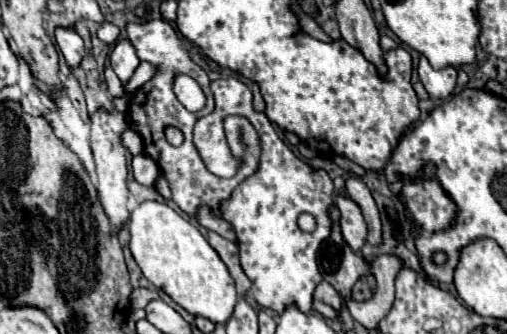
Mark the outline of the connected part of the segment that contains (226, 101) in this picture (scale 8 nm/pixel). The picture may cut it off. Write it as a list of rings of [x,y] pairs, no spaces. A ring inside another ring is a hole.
[[[233,77],[217,79],[211,83],[211,91],[215,95],[215,107],[217,107],[219,115],[247,115],[247,119],[253,123],[253,127],[259,131],[259,137],[261,137],[259,171],[255,175],[247,177],[247,181],[243,181],[241,185],[237,185],[229,199],[219,203],[223,219],[227,219],[237,233],[237,245],[241,251],[241,267],[243,267],[245,275],[253,281],[251,293],[261,307],[273,309],[277,313],[283,313],[289,305],[295,305],[299,311],[309,313],[311,301],[313,301],[313,291],[315,291],[317,283],[321,281],[321,273],[319,273],[319,265],[317,265],[317,251],[319,251],[321,243],[327,239],[327,235],[331,233],[331,219],[329,219],[327,207],[333,205],[333,181],[329,179],[329,175],[323,169],[315,171],[311,165],[307,165],[295,157],[295,153],[279,139],[275,127],[267,119],[267,115],[257,113],[253,109],[253,95],[245,83],[237,81]],[[301,213],[311,213],[315,217],[317,229],[313,233],[303,233],[299,229],[297,217]]]

